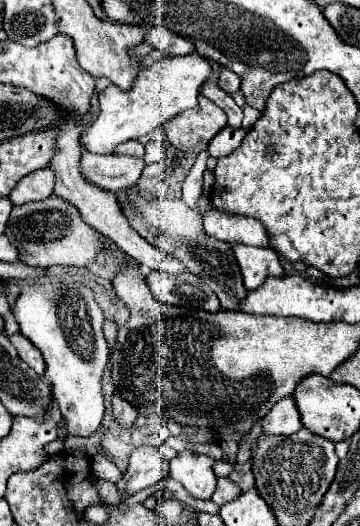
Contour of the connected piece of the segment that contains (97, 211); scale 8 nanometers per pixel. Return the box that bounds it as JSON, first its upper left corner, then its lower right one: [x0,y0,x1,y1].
[51,124,185,274]

